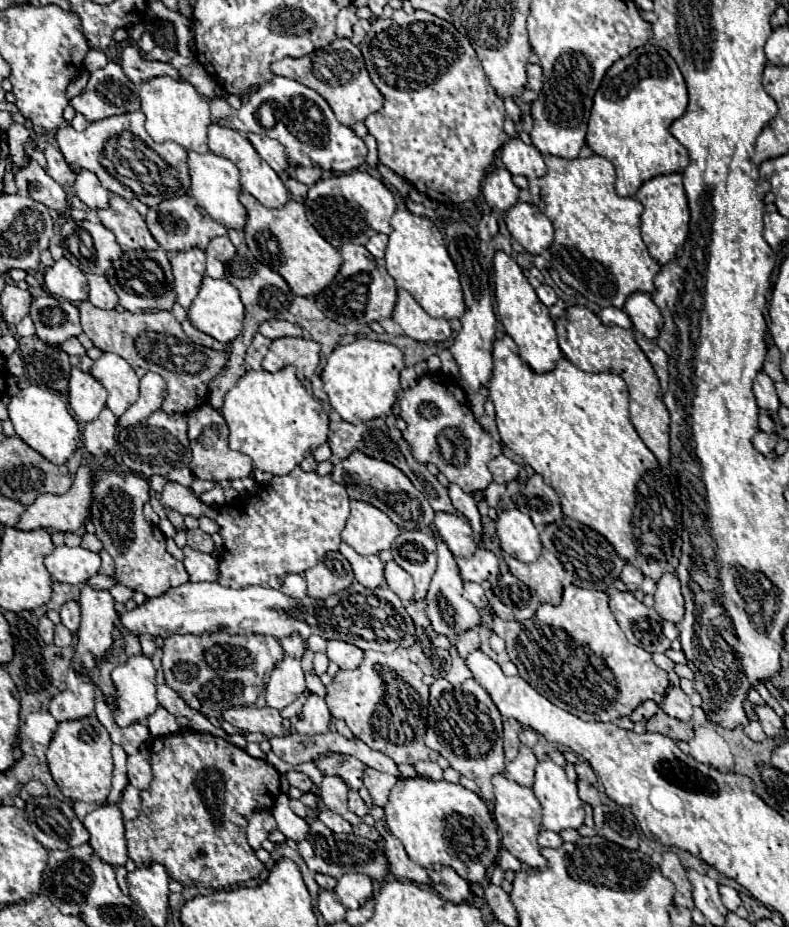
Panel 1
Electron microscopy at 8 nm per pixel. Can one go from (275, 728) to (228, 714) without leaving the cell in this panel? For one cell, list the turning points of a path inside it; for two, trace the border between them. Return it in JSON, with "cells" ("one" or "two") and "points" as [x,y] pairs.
{"cells":"one","points":[[251,716]]}

